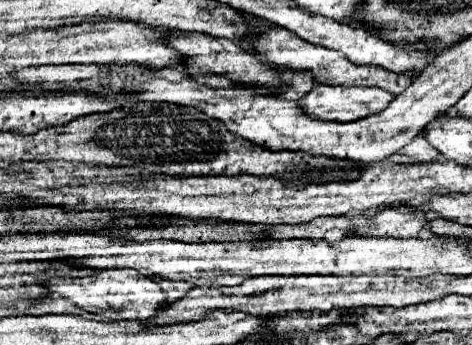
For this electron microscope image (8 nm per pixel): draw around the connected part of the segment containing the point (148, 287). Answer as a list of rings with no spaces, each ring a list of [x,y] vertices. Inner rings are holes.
[[[102,269],[100,273],[96,275],[90,275],[90,277],[52,277],[52,279],[46,279],[44,281],[44,287],[50,291],[50,293],[58,293],[62,295],[64,299],[72,301],[74,305],[78,305],[80,309],[84,311],[90,311],[90,313],[104,313],[108,309],[114,309],[117,312],[117,319],[113,321],[121,320],[142,320],[150,319],[158,307],[164,307],[166,305],[166,297],[164,293],[160,291],[158,283],[152,281],[150,277],[144,277],[140,275],[136,269]]]

